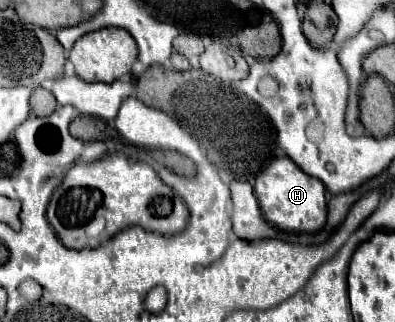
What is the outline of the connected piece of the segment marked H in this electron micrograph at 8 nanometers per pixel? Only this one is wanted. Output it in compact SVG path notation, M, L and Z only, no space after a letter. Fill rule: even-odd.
M289 157L275 159L265 171L261 171L255 179L255 197L259 209L267 223L275 225L281 231L289 233L317 233L323 229L327 219L327 199L325 199L325 185L321 181L301 173Z

